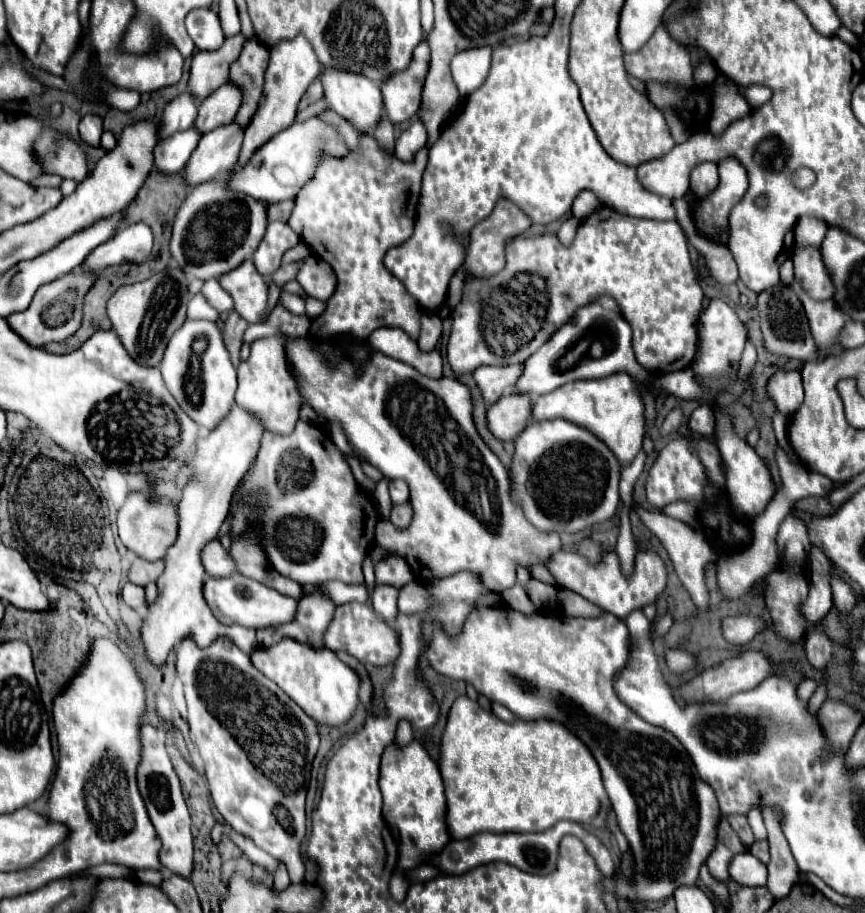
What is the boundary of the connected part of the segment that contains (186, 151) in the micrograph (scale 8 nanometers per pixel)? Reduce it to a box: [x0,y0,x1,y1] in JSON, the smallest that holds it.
[153,128,201,172]

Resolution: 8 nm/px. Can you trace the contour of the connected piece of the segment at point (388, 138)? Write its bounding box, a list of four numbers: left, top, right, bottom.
[373,118,395,148]

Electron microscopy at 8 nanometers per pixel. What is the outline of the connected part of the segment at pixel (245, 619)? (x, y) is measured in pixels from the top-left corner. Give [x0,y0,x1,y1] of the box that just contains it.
[205,576,297,630]

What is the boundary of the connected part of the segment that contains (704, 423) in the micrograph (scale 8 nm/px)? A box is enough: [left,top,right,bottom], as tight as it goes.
[689,404,713,436]

